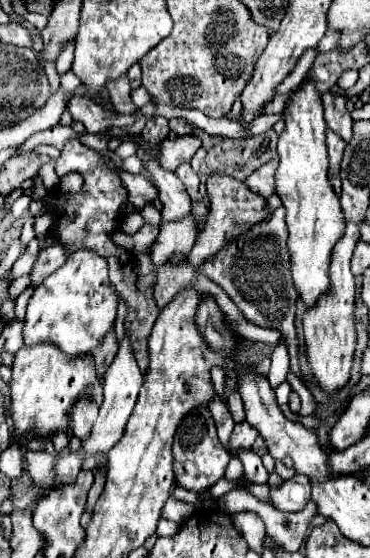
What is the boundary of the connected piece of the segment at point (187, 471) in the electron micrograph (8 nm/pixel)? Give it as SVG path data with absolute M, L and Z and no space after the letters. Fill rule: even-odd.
M205 407L195 409L181 421L181 425L175 433L173 457L175 457L175 481L177 481L177 485L181 485L189 491L205 491L225 475L231 455L217 439L215 421L213 421L209 409L205 409Z

